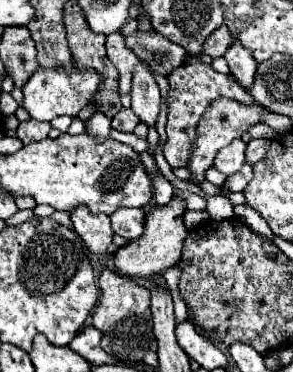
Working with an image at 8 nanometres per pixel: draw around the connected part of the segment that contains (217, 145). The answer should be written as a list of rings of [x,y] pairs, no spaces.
[[[218,99],[218,101],[214,101],[214,103],[210,103],[210,107],[206,109],[204,117],[202,117],[200,123],[198,123],[196,143],[194,143],[192,151],[190,151],[190,161],[188,161],[188,165],[186,165],[188,171],[190,171],[190,175],[192,175],[190,183],[200,185],[202,181],[206,181],[206,171],[212,167],[212,161],[214,161],[216,153],[218,153],[222,147],[226,147],[232,139],[242,137],[242,133],[244,133],[248,127],[252,127],[252,125],[256,125],[256,123],[262,123],[260,113],[262,113],[262,107],[256,105],[256,103],[254,103],[252,107],[242,105],[242,103],[234,101],[234,99]]]

